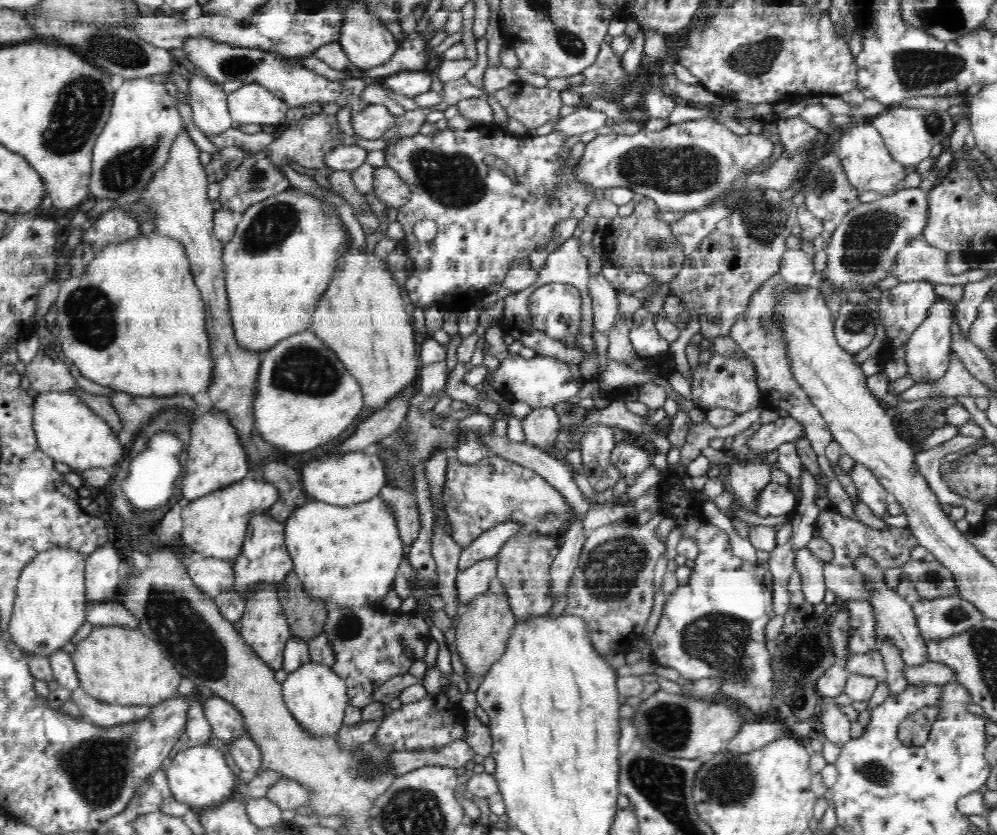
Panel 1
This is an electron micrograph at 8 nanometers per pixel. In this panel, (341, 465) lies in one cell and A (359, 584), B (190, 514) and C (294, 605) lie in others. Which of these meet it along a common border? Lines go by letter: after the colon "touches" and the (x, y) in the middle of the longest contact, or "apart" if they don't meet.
A: touches (342, 504)
B: apart
C: apart

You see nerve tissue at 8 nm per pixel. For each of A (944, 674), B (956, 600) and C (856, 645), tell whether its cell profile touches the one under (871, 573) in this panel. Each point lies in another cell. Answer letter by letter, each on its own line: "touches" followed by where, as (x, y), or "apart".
A: touches (915, 663)
B: touches (915, 626)
C: touches (873, 621)

